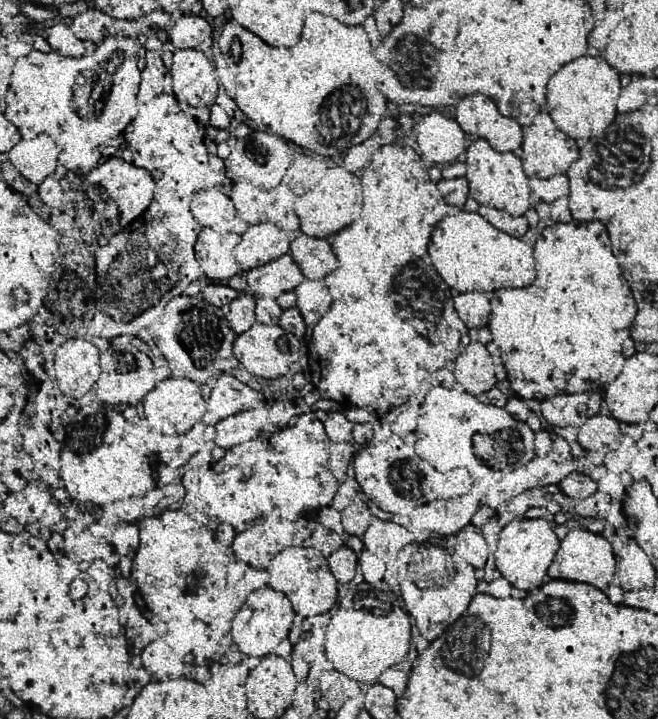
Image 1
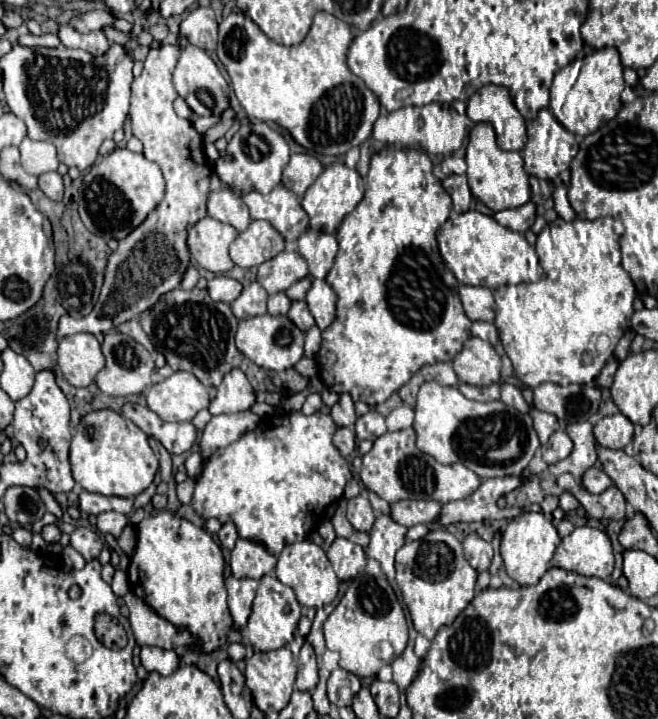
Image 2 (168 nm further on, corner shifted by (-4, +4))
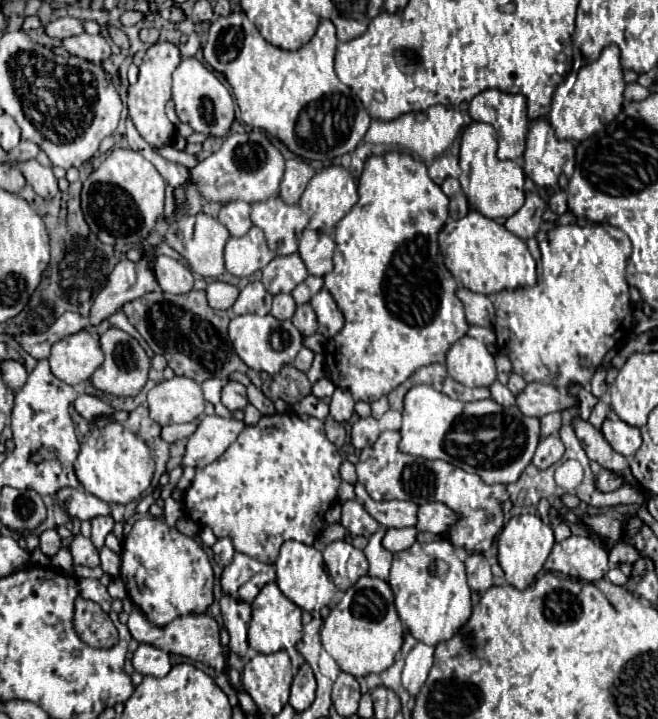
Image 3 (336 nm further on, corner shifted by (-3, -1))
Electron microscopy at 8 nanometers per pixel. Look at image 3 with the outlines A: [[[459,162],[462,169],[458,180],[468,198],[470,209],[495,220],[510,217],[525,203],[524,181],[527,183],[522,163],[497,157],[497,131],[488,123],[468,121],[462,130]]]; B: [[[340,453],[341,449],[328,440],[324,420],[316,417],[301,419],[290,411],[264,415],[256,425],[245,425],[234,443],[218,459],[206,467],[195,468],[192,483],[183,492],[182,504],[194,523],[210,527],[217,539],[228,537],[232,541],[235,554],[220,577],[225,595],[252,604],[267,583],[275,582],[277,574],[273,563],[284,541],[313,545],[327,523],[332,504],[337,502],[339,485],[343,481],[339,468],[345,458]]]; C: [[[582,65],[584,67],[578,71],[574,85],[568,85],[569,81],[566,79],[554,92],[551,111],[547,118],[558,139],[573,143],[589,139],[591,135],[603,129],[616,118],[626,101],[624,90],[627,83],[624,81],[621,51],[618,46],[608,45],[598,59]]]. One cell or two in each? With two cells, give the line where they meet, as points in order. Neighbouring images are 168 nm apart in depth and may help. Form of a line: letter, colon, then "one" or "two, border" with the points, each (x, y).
A: one
B: two, border (235, 552), (243, 552), (261, 562), (272, 564)
C: one

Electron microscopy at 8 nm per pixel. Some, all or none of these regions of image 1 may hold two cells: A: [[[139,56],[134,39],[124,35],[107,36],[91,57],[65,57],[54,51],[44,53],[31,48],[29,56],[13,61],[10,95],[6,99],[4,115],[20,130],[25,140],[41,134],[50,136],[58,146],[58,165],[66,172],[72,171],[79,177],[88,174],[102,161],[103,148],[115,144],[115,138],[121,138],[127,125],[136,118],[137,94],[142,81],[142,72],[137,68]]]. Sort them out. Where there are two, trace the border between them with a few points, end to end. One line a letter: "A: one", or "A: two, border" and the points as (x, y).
A: one

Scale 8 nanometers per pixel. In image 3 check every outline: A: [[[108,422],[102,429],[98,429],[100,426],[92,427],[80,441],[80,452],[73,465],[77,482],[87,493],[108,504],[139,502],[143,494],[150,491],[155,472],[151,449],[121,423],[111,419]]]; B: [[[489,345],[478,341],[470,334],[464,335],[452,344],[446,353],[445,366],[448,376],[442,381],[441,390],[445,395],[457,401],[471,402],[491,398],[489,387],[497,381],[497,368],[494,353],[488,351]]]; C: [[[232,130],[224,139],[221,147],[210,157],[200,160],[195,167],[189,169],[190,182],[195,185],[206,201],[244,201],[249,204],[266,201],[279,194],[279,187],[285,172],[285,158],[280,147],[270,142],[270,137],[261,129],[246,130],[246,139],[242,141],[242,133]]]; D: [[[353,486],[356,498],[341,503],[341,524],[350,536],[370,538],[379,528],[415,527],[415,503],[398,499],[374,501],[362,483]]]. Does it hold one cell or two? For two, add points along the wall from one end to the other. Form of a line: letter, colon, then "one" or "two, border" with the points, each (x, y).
A: one
B: two, border (448, 376), (466, 386), (486, 386), (488, 388)
C: one
D: two, border (356, 497), (363, 508), (381, 527)

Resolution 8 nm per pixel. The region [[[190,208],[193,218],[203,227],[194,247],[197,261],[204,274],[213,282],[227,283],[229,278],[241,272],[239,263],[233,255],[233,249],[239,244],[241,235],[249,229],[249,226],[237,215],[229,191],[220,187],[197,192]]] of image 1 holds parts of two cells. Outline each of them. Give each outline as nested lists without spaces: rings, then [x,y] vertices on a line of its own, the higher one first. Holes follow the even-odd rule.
[[[220,187],[197,192],[190,208],[193,218],[201,227],[239,235],[249,229],[249,226],[237,215],[229,191]]]
[[[203,227],[195,244],[195,254],[201,269],[213,282],[227,283],[229,278],[241,272],[233,249],[239,244],[241,235],[221,233]]]

